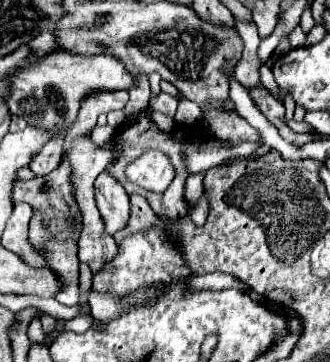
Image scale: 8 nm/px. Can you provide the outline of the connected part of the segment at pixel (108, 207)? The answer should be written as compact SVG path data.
M105 171L99 173L99 177L95 181L95 201L97 201L97 209L103 217L105 231L109 235L115 235L117 231L121 231L127 225L129 213L131 213L129 195Z

